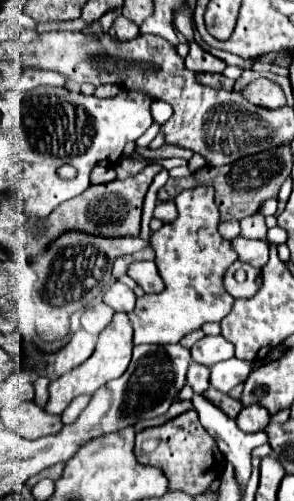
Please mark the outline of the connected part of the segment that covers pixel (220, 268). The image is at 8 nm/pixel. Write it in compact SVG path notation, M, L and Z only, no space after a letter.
M193 187L175 197L177 205L177 219L171 223L165 223L159 231L151 233L151 247L155 249L155 265L159 269L159 275L165 283L165 289L161 293L155 293L151 297L137 299L137 311L129 313L131 325L133 325L133 343L179 343L179 339L195 329L201 329L203 323L209 321L221 321L229 311L233 309L233 297L223 287L223 275L225 271L239 259L235 249L231 247L231 241L223 239L217 231L221 219L217 205L213 201L213 189L211 187Z

